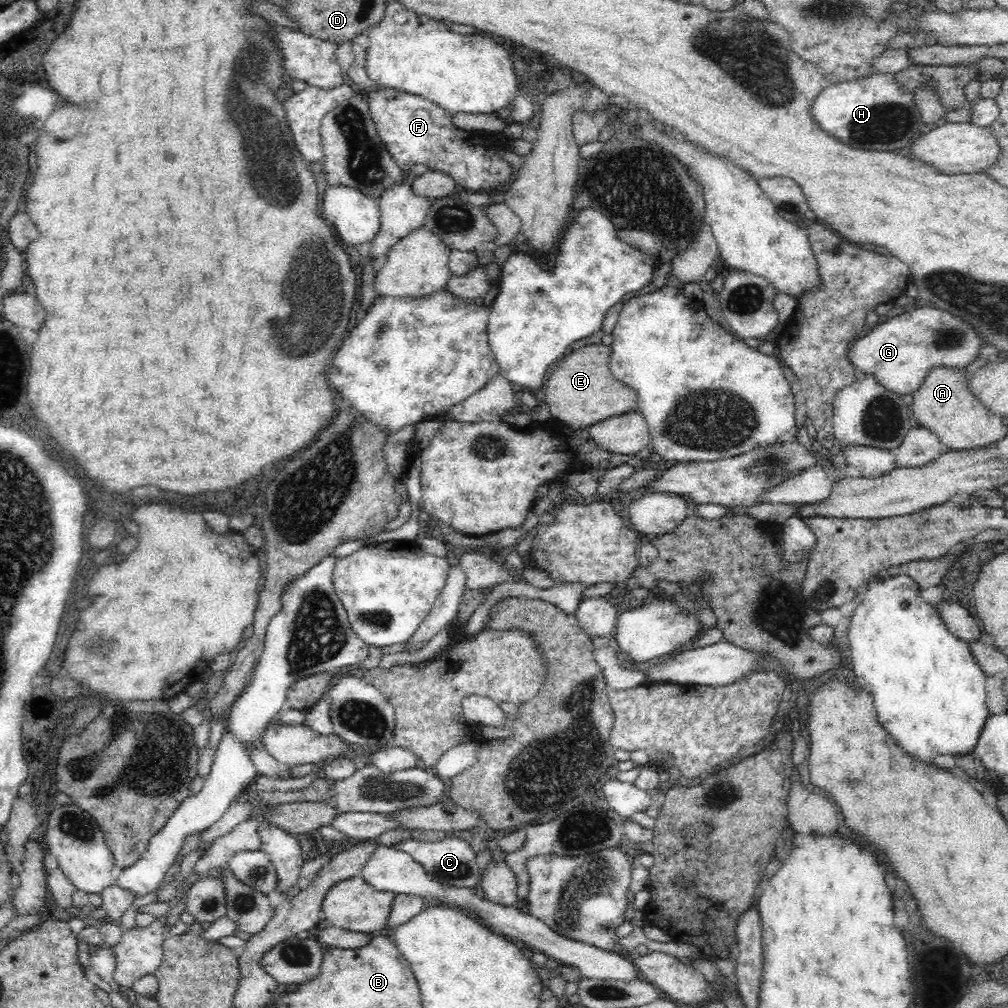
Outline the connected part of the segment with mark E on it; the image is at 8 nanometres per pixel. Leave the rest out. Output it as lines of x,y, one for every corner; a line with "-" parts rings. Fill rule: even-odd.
602,343
586,345
563,356
558,361
562,364
556,368
556,372
554,372
554,366
551,368
542,388
544,390
542,398
550,408
554,420
576,431
606,418
637,410
638,399
634,389
627,387
610,373
608,366
610,356
610,346
602,345

